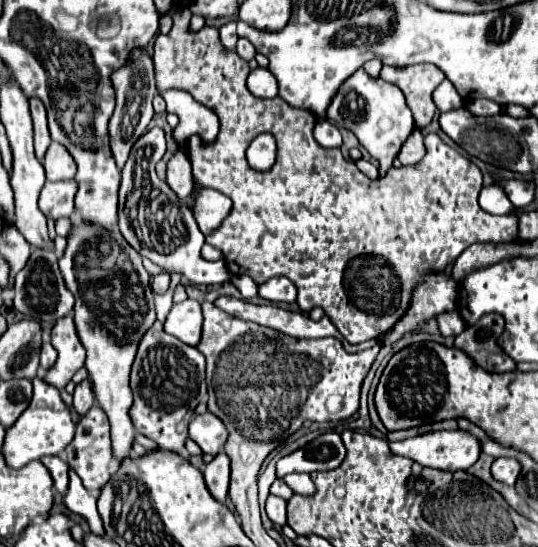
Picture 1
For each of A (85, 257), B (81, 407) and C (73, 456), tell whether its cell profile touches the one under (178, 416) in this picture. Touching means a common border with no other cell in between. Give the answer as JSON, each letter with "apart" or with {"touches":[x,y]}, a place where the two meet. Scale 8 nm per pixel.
{"A":{"touches":[129,375]},"B":"apart","C":"apart"}

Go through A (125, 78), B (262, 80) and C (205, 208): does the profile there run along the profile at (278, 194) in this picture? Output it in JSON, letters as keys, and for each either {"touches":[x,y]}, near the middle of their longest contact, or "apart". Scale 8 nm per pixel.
{"A":{"touches":[154,76]},"B":{"touches":[252,92]},"C":{"touches":[225,196]}}

